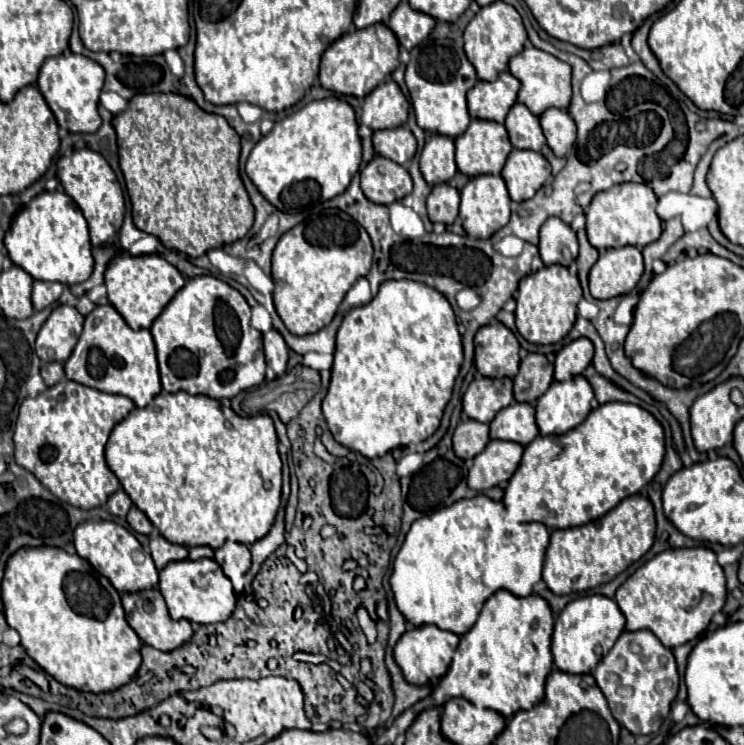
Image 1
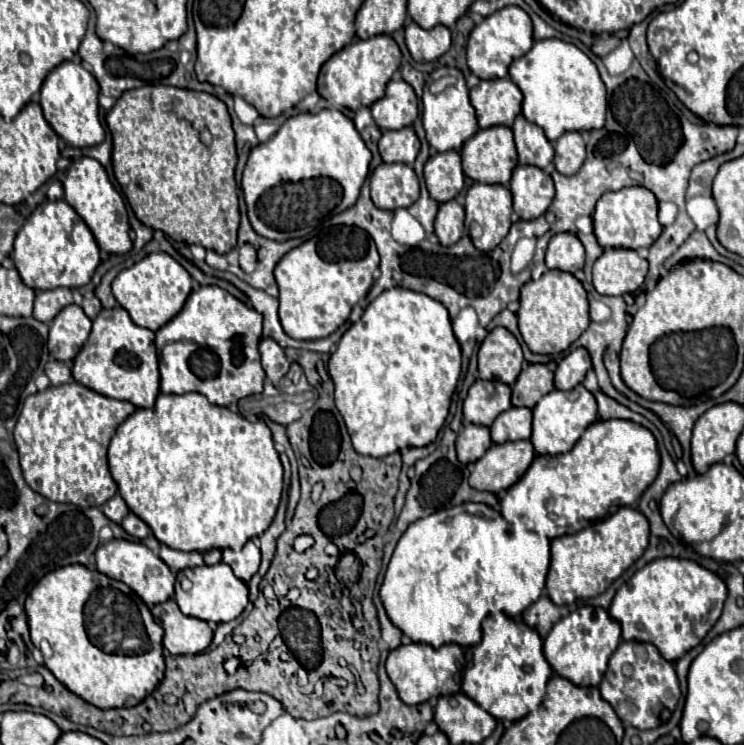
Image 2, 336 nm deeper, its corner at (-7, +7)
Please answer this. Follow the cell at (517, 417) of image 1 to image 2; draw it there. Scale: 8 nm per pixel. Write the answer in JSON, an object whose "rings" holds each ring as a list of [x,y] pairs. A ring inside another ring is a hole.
{"rings":[[[510,407],[496,417],[496,421],[490,425],[490,433],[494,443],[530,439],[532,411],[528,407]]]}

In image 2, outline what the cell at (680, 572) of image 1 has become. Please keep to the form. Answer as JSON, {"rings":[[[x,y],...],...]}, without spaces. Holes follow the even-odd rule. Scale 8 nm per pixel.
{"rings":[[[664,557],[636,571],[634,577],[616,591],[608,613],[618,621],[624,641],[652,643],[666,661],[676,663],[696,647],[718,621],[726,593],[724,581],[712,571],[688,559]]]}

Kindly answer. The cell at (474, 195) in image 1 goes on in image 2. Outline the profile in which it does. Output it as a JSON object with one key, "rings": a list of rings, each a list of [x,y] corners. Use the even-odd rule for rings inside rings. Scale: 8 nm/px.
{"rings":[[[474,183],[466,193],[466,229],[476,249],[488,253],[500,245],[512,225],[512,193],[504,185]]]}

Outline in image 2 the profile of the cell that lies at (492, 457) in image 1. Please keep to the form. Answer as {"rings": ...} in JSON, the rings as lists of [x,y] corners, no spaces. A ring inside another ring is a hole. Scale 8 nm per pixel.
{"rings":[[[530,441],[492,445],[486,455],[474,463],[470,485],[478,491],[502,493],[526,473],[534,457],[536,453]]]}

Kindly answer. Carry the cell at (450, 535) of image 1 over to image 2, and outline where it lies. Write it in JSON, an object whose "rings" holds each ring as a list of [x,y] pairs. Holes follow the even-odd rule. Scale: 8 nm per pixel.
{"rings":[[[462,503],[452,509],[436,511],[420,521],[414,521],[400,537],[392,559],[388,563],[380,601],[388,613],[388,619],[412,639],[412,643],[424,643],[440,647],[444,643],[456,643],[470,647],[480,643],[480,623],[490,611],[502,611],[508,617],[520,617],[542,593],[550,563],[550,539],[528,529],[512,529],[502,515],[482,503]]]}

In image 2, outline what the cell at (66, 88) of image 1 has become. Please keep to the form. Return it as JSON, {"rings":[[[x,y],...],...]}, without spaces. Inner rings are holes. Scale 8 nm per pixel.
{"rings":[[[64,61],[48,73],[40,89],[40,107],[46,121],[70,147],[92,147],[104,141],[104,127],[98,117],[98,83],[82,65]]]}

